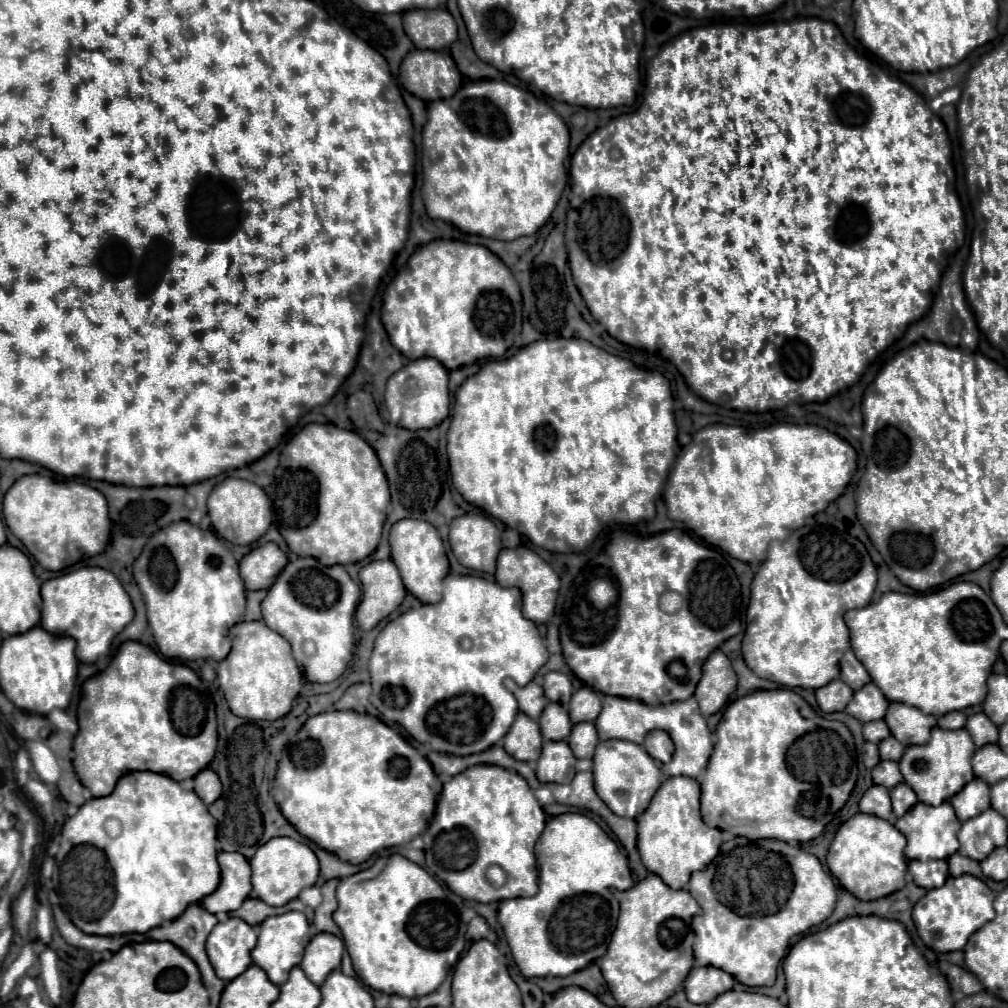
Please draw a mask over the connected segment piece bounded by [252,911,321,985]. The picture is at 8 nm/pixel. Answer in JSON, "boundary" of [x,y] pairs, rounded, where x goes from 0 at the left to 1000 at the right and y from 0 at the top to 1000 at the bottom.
{"boundary":[[[286,904],[282,908],[274,908],[274,910],[266,910],[264,914],[260,914],[258,918],[258,928],[256,928],[256,936],[250,941],[250,953],[252,957],[256,957],[258,961],[264,963],[266,971],[274,977],[280,977],[286,973],[286,965],[290,959],[298,957],[298,951],[302,949],[302,941],[306,938],[306,934],[310,932],[315,925],[311,918],[311,911],[306,912],[302,906],[298,904]]]}

